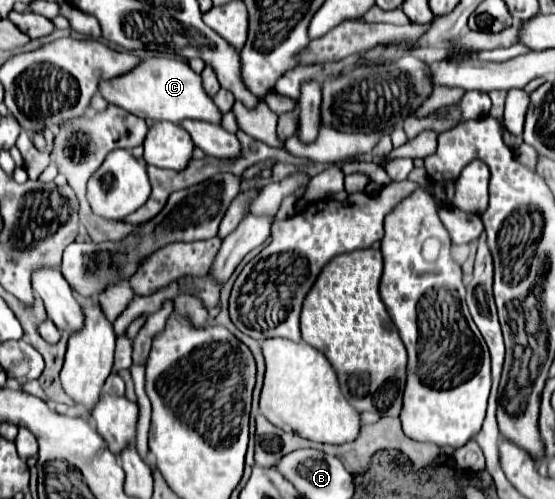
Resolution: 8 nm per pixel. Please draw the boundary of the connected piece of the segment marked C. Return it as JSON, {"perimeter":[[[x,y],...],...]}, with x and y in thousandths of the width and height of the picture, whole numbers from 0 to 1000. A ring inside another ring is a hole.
{"perimeter":[[[261,116],[243,144],[229,152],[214,152],[214,160],[193,160],[186,164],[186,176],[178,176],[182,192],[258,240],[301,240],[312,248],[326,248],[330,240],[366,240],[380,248],[398,248],[398,220],[387,216],[384,196],[369,184],[366,160],[355,144],[344,140],[344,132],[330,120],[308,120],[308,116]]]}

